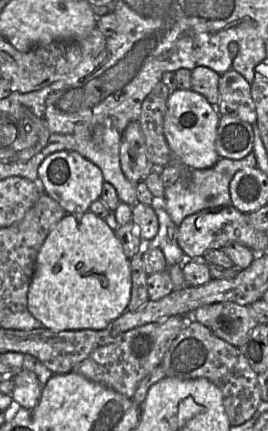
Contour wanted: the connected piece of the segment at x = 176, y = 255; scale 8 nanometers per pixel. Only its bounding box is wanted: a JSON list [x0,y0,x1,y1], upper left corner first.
[150,198,187,267]

